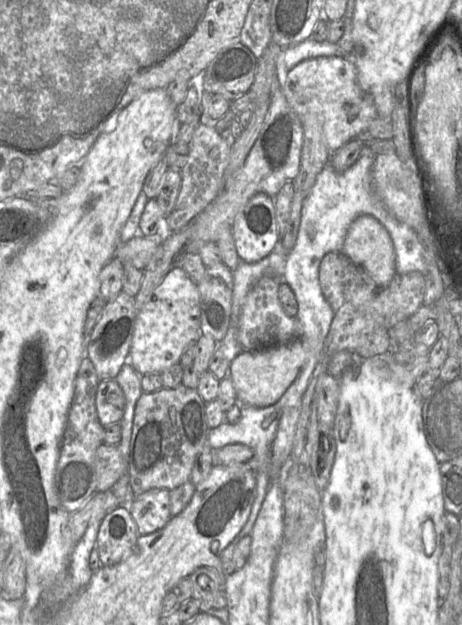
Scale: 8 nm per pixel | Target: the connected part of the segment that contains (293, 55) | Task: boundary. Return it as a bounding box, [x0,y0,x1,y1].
[283,38,343,70]

